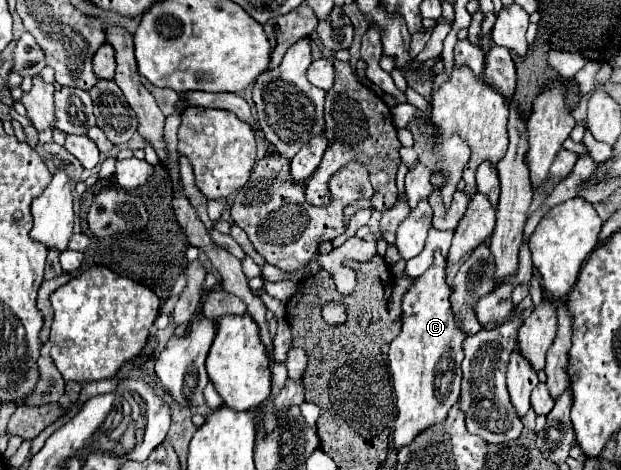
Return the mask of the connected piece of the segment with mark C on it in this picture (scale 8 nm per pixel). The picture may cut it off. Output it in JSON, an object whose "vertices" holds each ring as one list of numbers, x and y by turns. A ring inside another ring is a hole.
{"vertices":[[434,250,432,266,422,276,418,276,402,296,402,328,400,334,390,342,388,350,398,408,394,426,396,448,410,444,424,428,444,422,448,410,460,398,460,362,464,358,462,342,466,340,466,332,456,326,450,294,452,288,446,282,446,258,440,254,440,250]]}

